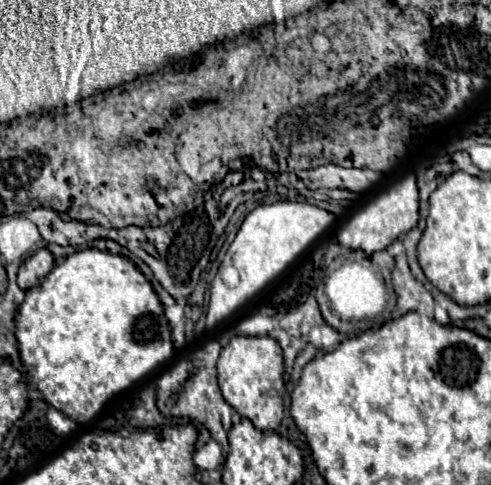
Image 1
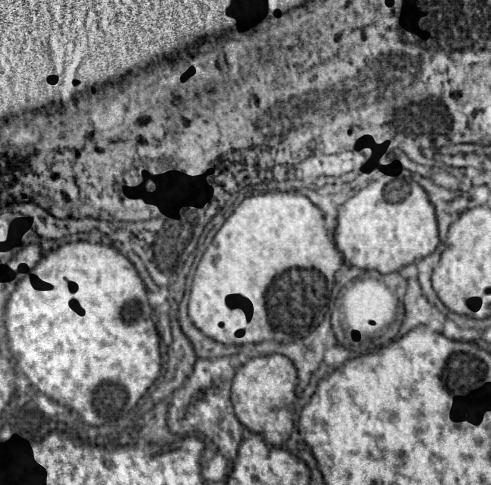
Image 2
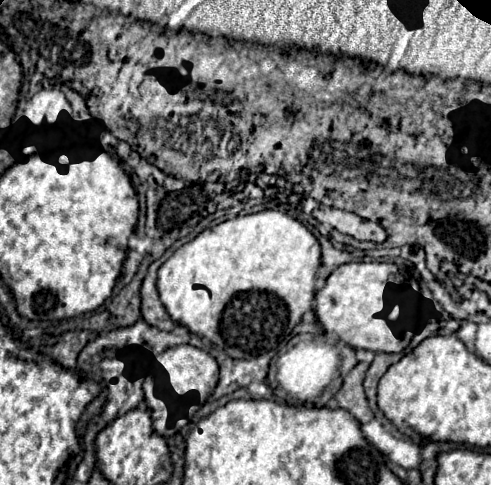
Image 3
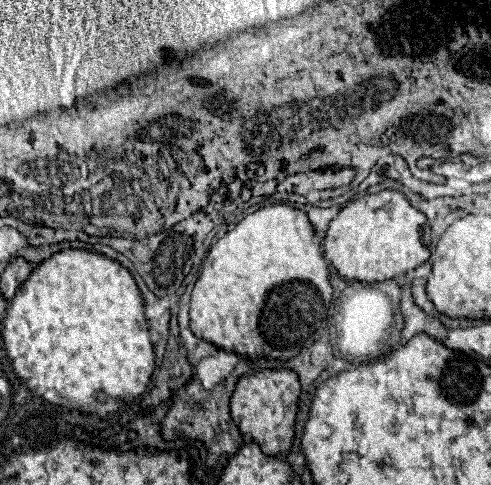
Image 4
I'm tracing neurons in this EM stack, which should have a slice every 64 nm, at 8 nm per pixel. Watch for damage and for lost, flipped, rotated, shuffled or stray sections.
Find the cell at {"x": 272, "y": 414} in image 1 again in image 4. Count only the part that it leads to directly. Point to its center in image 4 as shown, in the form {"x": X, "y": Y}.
{"x": 264, "y": 406}

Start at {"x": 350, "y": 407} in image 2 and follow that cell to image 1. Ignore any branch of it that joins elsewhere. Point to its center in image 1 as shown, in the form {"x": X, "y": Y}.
{"x": 423, "y": 419}

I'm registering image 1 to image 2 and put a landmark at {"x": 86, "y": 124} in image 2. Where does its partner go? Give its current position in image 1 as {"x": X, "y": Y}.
{"x": 91, "y": 131}

